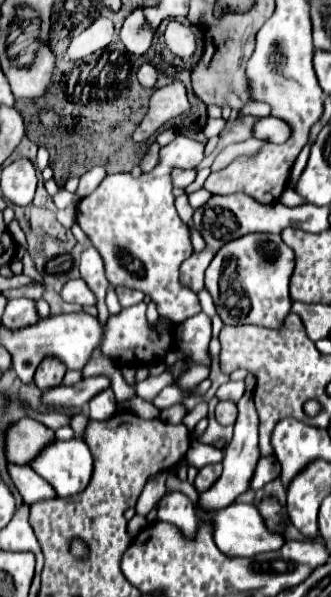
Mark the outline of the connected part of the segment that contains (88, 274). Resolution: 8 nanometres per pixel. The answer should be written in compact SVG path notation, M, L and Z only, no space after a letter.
M88 245L84 251L82 251L82 259L80 259L80 275L82 279L86 281L86 285L92 289L92 293L98 297L98 319L100 323L106 323L110 313L106 309L106 303L104 303L104 297L106 297L106 289L110 287L106 275L104 275L104 261L100 257L100 253Z

